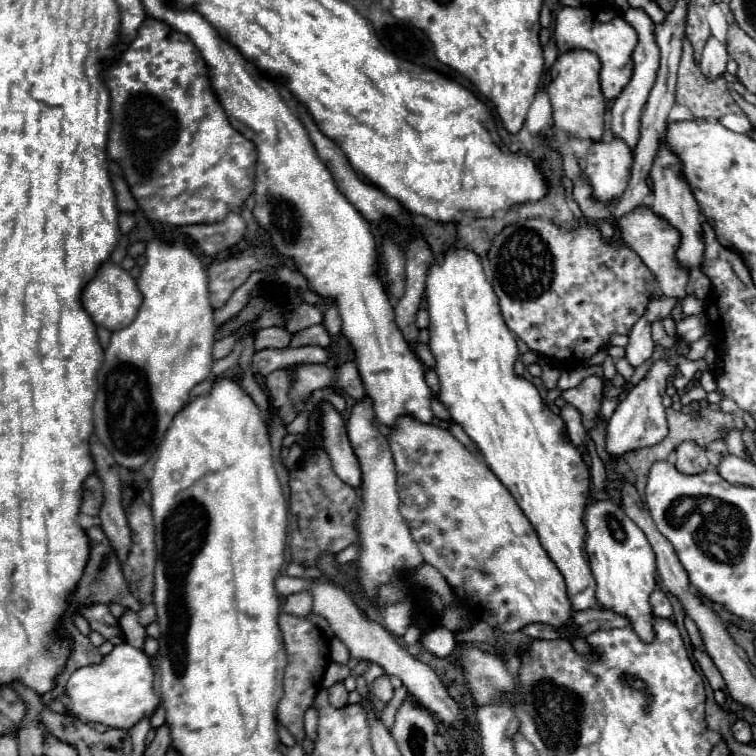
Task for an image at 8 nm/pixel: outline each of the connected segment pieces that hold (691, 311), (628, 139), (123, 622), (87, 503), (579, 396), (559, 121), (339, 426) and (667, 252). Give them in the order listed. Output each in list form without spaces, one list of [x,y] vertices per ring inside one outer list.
[[[687,295],[686,298],[679,303],[686,316],[697,315],[704,311],[704,304],[692,295]]]
[[[629,7],[625,11],[625,21],[637,31],[639,35],[639,43],[633,51],[633,61],[635,61],[635,71],[633,71],[633,77],[629,81],[629,85],[623,89],[623,93],[615,99],[613,107],[611,107],[611,115],[613,115],[613,123],[611,123],[611,133],[615,139],[621,139],[629,145],[631,153],[635,153],[635,147],[637,147],[637,141],[639,141],[639,127],[641,127],[641,111],[647,103],[647,97],[649,97],[649,91],[651,87],[655,85],[655,79],[657,79],[657,69],[659,69],[659,47],[657,47],[657,41],[655,41],[655,23],[651,21],[651,17],[643,11],[643,9],[635,9],[635,7]]]
[[[125,611],[125,615],[119,619],[119,625],[123,629],[125,641],[137,649],[143,649],[143,641],[145,641],[145,627],[139,623],[137,613],[133,611]]]
[[[91,475],[85,481],[85,499],[83,499],[81,511],[87,515],[97,515],[101,505],[103,505],[103,483],[99,477]]]
[[[589,375],[581,381],[581,385],[577,385],[575,389],[569,389],[563,393],[563,399],[577,407],[583,415],[583,425],[589,431],[591,425],[595,425],[597,421],[597,413],[601,407],[601,399],[603,399],[603,379],[597,375]]]
[[[567,51],[551,67],[551,85],[547,89],[553,107],[553,127],[567,137],[601,141],[605,135],[605,97],[599,89],[599,57],[587,51]]]
[[[321,403],[321,431],[323,431],[323,447],[333,463],[333,471],[351,487],[361,485],[361,469],[359,461],[351,449],[347,427],[341,413],[331,403]]]
[[[639,209],[639,213],[631,213],[631,217],[623,217],[623,221],[617,221],[617,223],[623,233],[623,241],[631,249],[635,249],[635,253],[639,253],[643,263],[651,269],[663,295],[683,299],[687,291],[689,273],[687,269],[679,267],[679,263],[675,261],[675,249],[679,247],[679,239],[681,239],[679,233],[671,225],[667,225],[667,221],[663,221],[661,217],[655,217],[651,209]]]

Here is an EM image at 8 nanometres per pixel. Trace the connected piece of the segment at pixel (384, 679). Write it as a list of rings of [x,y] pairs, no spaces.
[[[385,673],[373,681],[371,691],[373,691],[373,697],[381,699],[383,703],[389,703],[391,697],[393,697],[393,685],[391,685],[391,681],[389,681],[389,677]]]

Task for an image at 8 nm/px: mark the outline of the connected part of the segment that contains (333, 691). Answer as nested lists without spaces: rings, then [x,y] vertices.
[[[335,683],[335,685],[331,685],[329,689],[329,703],[333,705],[333,707],[343,707],[343,705],[347,705],[347,689],[345,689],[345,685],[343,683]]]

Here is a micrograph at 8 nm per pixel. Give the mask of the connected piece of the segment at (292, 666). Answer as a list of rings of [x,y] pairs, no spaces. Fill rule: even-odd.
[[[281,613],[279,615],[279,627],[281,627],[281,633],[283,633],[283,639],[285,639],[287,667],[285,667],[285,677],[283,677],[285,695],[283,695],[283,699],[279,701],[279,707],[277,707],[277,721],[281,725],[285,725],[285,721],[287,721],[285,727],[293,727],[291,735],[295,735],[297,743],[301,745],[301,737],[299,735],[303,735],[303,739],[305,739],[303,715],[313,705],[315,693],[321,687],[323,673],[325,673],[325,669],[329,665],[329,641],[323,635],[323,631],[317,629],[305,617],[295,617],[295,615],[289,615],[289,613]],[[293,719],[299,723],[299,729],[293,725],[295,723]]]

